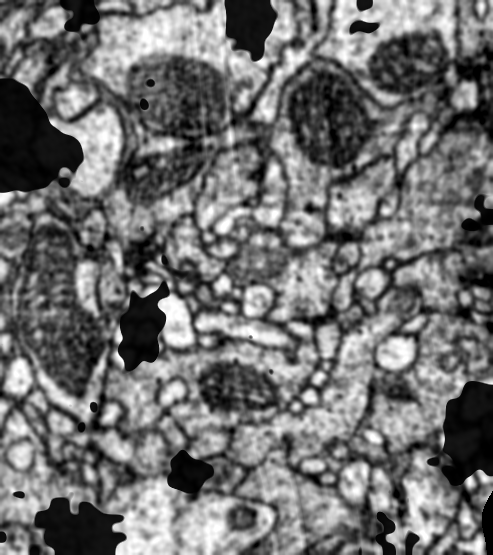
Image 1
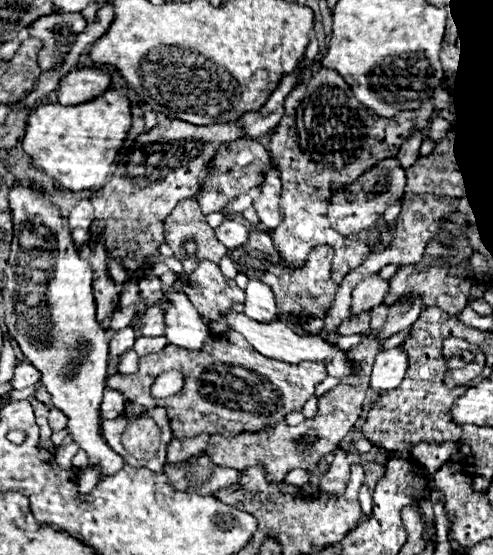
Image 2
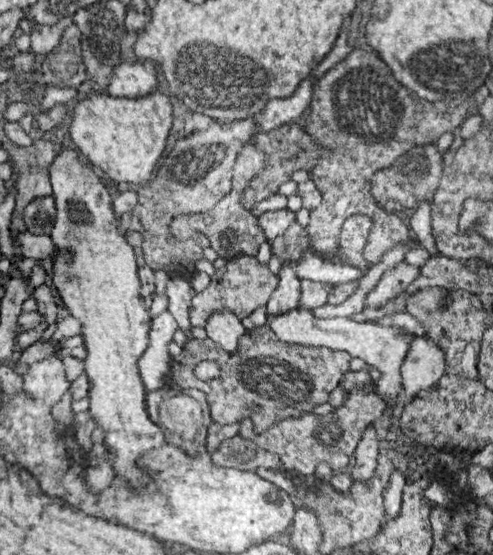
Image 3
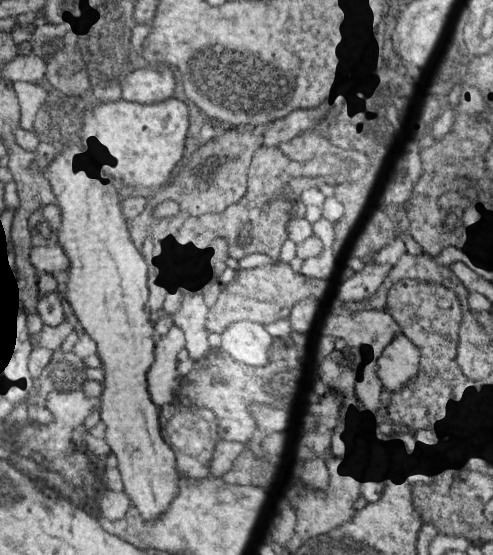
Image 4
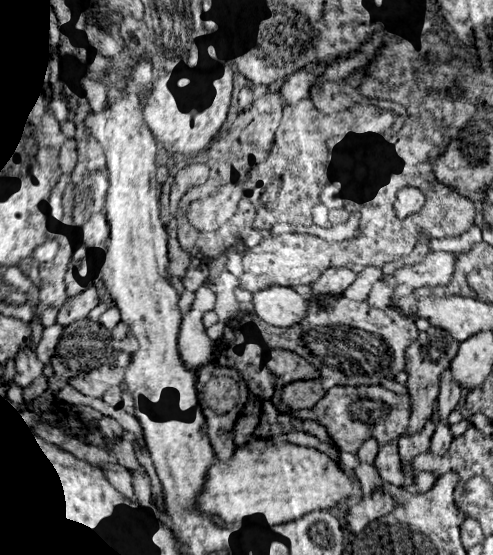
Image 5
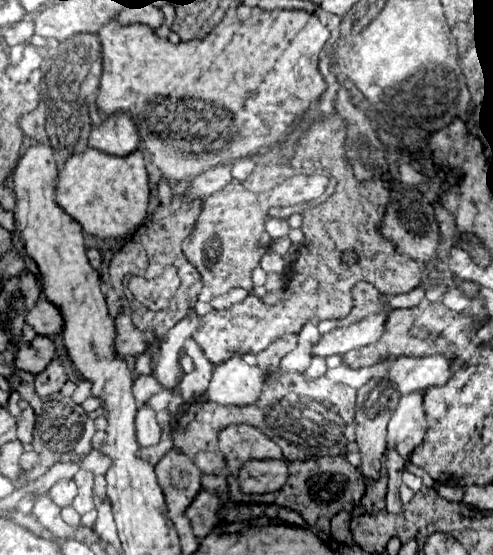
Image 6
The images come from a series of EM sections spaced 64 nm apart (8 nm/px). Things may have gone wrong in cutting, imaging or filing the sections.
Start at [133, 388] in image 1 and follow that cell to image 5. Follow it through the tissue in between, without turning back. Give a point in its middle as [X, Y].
[353, 344]

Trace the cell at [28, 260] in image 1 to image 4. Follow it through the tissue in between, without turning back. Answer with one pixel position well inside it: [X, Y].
[107, 277]

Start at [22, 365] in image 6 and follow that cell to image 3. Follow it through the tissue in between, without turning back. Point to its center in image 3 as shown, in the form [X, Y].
[42, 294]

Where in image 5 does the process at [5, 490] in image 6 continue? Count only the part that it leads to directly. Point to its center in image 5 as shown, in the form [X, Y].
[15, 396]

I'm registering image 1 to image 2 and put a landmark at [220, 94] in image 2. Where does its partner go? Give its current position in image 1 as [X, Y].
[210, 98]

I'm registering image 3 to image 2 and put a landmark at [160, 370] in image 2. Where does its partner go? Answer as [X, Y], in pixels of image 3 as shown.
[199, 358]

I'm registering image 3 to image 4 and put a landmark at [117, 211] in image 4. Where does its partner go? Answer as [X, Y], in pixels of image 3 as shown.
[109, 207]

